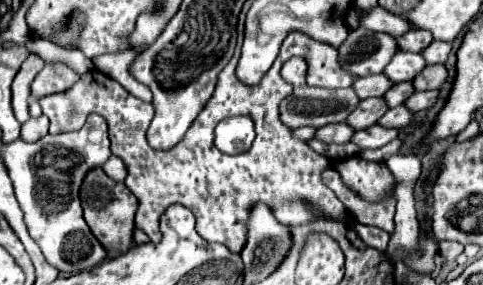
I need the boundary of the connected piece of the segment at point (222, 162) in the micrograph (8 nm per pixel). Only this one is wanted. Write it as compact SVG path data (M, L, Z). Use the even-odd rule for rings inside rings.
M292 31L286 35L278 57L264 75L262 83L256 87L248 87L234 77L238 55L240 49L222 69L212 97L190 125L186 137L168 151L150 149L146 141L146 129L154 117L154 107L148 107L148 103L142 103L140 99L130 95L122 85L118 85L118 81L96 68L86 71L68 91L38 99L42 113L52 121L50 133L78 131L82 129L86 115L90 113L97 113L105 118L110 131L110 149L128 165L126 187L138 197L140 203L136 211L136 227L142 229L152 243L158 243L162 239L158 227L160 215L172 203L182 203L194 213L196 231L204 241L222 243L232 253L240 253L246 245L246 223L256 203L266 203L272 209L272 215L280 223L288 225L314 223L322 217L344 224L347 221L344 205L320 181L320 173L332 165L326 157L312 151L304 141L296 139L292 135L292 129L280 121L278 111L280 101L292 93L292 85L288 85L280 77L280 67L294 55L300 55L308 61L310 87L350 87L352 75L340 67L338 51L326 43L314 41L306 33ZM60 111L64 111L66 117L60 117ZM236 115L250 115L256 137L246 153L226 155L214 147L214 127L222 119Z

